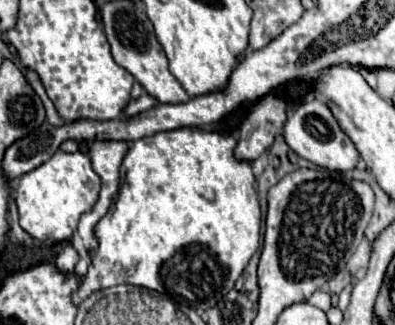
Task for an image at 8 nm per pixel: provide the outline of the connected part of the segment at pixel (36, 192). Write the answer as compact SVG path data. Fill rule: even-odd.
M56 151L46 163L36 167L34 171L22 175L18 183L18 213L20 213L20 227L30 233L34 239L44 241L68 241L78 221L84 213L92 211L100 191L100 177L94 173L88 155L84 153L64 153Z

